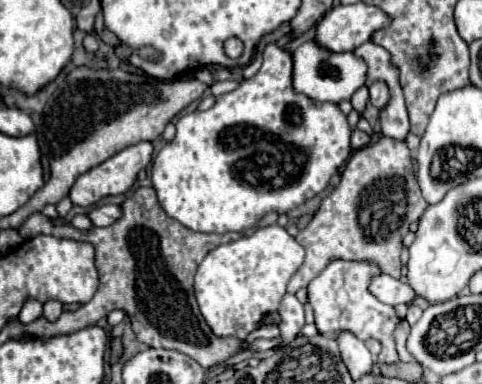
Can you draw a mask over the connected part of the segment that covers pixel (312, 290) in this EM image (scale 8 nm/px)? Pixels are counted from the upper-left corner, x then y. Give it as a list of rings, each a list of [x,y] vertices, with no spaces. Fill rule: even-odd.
[[[331,260],[327,268],[317,274],[309,282],[309,302],[315,310],[315,324],[321,334],[331,334],[335,330],[351,330],[359,340],[375,338],[383,344],[377,360],[381,364],[397,362],[393,330],[399,322],[393,306],[379,302],[369,290],[367,282],[371,282],[371,274],[381,274],[381,270],[371,262],[347,262],[347,260]]]

